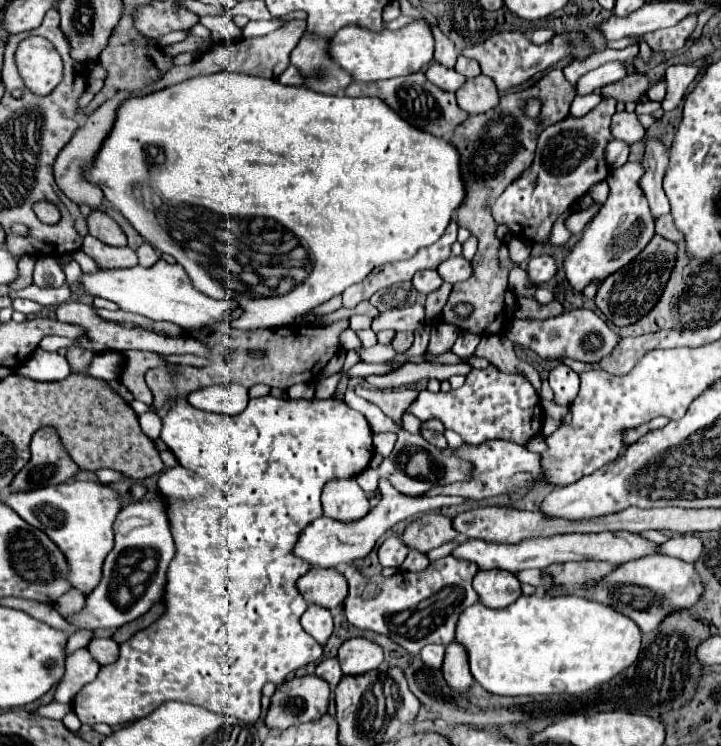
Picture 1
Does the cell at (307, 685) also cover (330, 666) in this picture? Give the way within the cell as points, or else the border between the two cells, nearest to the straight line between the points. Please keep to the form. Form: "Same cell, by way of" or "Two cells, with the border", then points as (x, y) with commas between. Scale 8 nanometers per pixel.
Two cells, with the border (315, 674), (316, 676), (322, 678), (322, 680), (328, 682), (331, 691)

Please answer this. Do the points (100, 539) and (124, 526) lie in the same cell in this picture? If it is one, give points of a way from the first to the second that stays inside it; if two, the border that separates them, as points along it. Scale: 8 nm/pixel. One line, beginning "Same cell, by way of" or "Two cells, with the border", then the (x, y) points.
Two cells, with the border (89, 594), (100, 583), (106, 556), (112, 551), (113, 543), (115, 543), (113, 525), (120, 510), (123, 508)

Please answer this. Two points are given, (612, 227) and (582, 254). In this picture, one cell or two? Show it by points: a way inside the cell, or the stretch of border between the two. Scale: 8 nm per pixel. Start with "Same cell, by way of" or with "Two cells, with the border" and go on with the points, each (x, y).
Same cell, by way of (599, 243)

